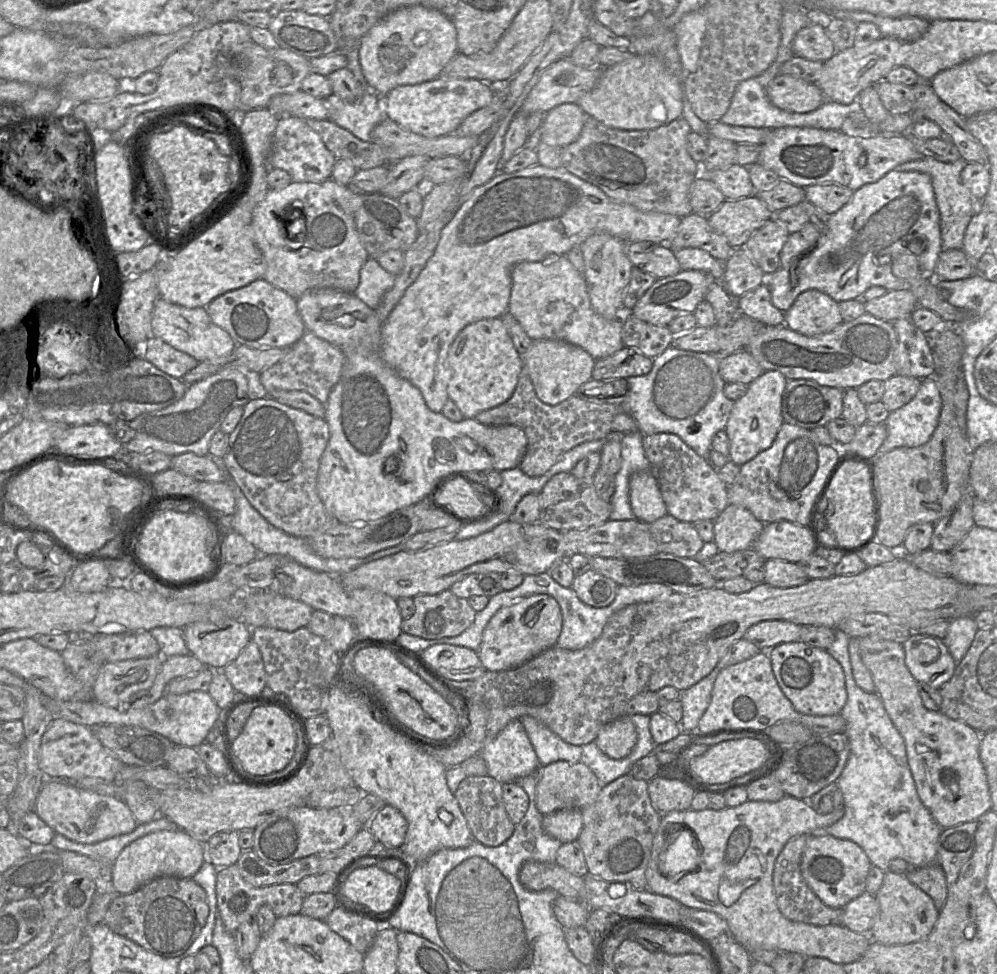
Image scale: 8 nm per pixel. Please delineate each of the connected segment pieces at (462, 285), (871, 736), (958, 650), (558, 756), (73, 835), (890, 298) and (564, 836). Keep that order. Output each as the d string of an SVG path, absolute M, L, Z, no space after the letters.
M538 163L514 173L498 172L488 182L475 188L468 199L459 206L453 218L443 228L434 254L428 260L418 278L406 290L401 300L388 316L387 320L383 323L381 330L382 357L389 367L420 390L425 403L431 411L442 413L443 407L449 399L448 384L451 379L449 348L457 335L467 325L482 319L501 317L508 311L512 288L511 272L515 265L521 262L540 262L550 255L566 255L571 248L581 245L588 237L597 233L609 234L621 239L627 244L640 241L653 241L658 244L667 244L676 235L680 223L681 218L678 216L664 213L645 212L630 204L612 200L598 187L580 179L562 168L551 169Z
M835 629L835 639L833 643L831 644L831 646L827 649L828 653L841 664L844 674L845 674L847 702L841 711L841 715L846 720L845 733L848 736L849 742L850 742L849 758L843 772L841 773L840 777L837 779L836 783L831 783L825 788L823 788L822 790L820 790L819 792L817 792L816 794L814 794L809 799L802 799L802 800L809 801L809 804L811 805L811 807L818 811L819 803L822 797L824 797L825 795L832 796L833 792L837 788L840 789L844 797L845 814L840 820L838 820L833 825L829 826L826 829L826 831L824 831L823 833L828 833L835 838L853 841L864 850L864 852L868 856L872 865L879 867L884 872L889 870L890 861L895 858L904 859L911 866L911 868L917 868L917 861L915 858L920 858L921 860L924 860L924 858L929 859L931 856L934 856L935 858L934 851L938 849L938 840L942 832L942 828L934 820L931 813L921 802L917 794L916 785L915 785L915 782L914 782L914 779L913 779L910 767L909 767L909 763L908 763L905 741L903 737L901 736L901 734L899 733L899 731L894 726L893 722L891 721L887 711L885 710L885 707L883 705L881 698L876 692L871 692L871 693L865 692L856 684L854 680L854 677L852 674L852 665L850 662L850 656L849 656L849 640L850 640L850 637L846 633L844 633L843 631L839 629Z
M973 616L950 620L947 635L944 637L943 642L956 664L961 662L969 650L978 629Z
M524 715L520 720L541 766L547 766L557 761L577 763L581 760L581 746L565 742L532 716Z
M61 779L45 781L36 799L34 811L56 833L84 844L93 844L131 833L138 825L131 810L120 796L83 789L73 782Z
M909 289L887 291L883 296L864 302L865 311L878 319L894 322L903 317L910 317L911 312L918 307L917 298Z
M564 809L543 815L544 832L561 843L577 840L582 827L583 817L580 809Z

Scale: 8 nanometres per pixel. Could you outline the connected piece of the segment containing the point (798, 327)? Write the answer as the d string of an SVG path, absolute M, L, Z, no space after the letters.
M818 290L800 294L784 318L785 326L805 336L830 332L842 322L839 303Z

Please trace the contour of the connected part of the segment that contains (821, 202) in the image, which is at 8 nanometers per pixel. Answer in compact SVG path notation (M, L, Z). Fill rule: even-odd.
M836 183L815 184L805 188L806 200L827 215L845 206L853 191Z

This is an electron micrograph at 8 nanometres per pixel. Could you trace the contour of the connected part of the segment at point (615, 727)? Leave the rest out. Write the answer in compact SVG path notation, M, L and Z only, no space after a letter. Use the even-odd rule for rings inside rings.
M625 714L604 725L594 742L608 757L623 759L632 752L637 740L636 727L630 716Z

